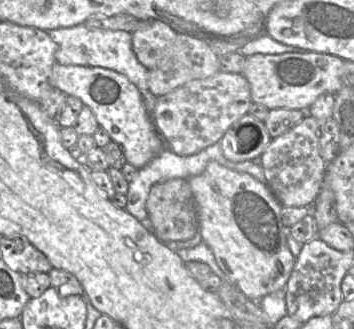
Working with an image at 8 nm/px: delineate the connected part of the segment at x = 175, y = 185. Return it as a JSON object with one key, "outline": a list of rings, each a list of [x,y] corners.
{"outline":[[[170,179],[153,185],[146,201],[146,211],[152,224],[152,232],[163,243],[189,240],[199,231],[197,206],[186,179]]]}

